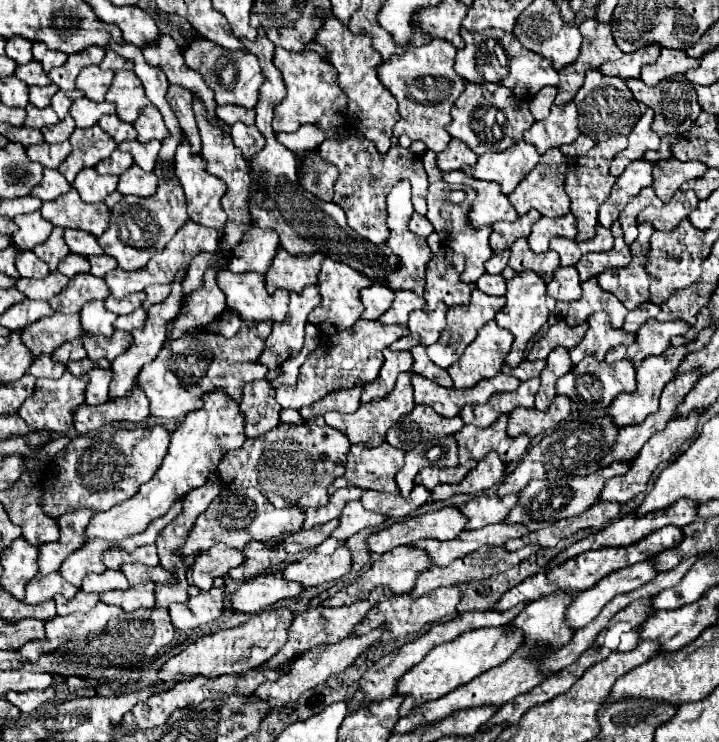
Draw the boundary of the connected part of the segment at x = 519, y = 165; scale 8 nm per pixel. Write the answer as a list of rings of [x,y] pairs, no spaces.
[[[515,142],[511,148],[499,154],[483,154],[477,158],[475,166],[461,168],[465,174],[487,180],[487,182],[497,182],[501,186],[503,194],[509,194],[539,162],[539,152],[535,146],[527,142]]]

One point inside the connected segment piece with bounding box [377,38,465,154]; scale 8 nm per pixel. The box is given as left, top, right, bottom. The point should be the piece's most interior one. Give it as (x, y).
(423, 81)

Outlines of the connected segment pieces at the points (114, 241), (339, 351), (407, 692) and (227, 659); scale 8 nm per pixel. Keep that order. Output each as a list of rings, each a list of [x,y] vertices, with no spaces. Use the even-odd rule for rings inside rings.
[[[157,166],[155,174],[159,176],[159,188],[149,198],[139,196],[123,196],[113,208],[111,208],[111,224],[103,232],[101,238],[97,238],[99,246],[105,254],[113,256],[123,270],[139,270],[145,268],[151,256],[159,250],[163,250],[169,240],[175,236],[175,232],[189,220],[183,188],[179,188],[177,180],[165,180],[163,168]]]
[[[359,320],[353,328],[341,330],[327,340],[323,340],[305,360],[301,366],[301,374],[295,386],[279,386],[275,390],[275,400],[281,404],[281,408],[293,408],[299,410],[303,406],[319,402],[323,396],[335,390],[353,388],[353,386],[365,386],[369,382],[375,382],[379,376],[379,370],[383,366],[383,348],[391,346],[395,340],[407,336],[407,326],[403,324],[383,324],[379,320],[367,322]]]
[[[499,626],[499,628],[471,630],[471,632],[459,636],[453,642],[447,642],[447,644],[441,644],[439,648],[433,648],[431,654],[427,654],[427,658],[423,658],[421,664],[411,668],[403,676],[403,682],[399,682],[397,694],[405,696],[405,700],[401,704],[401,710],[399,710],[401,716],[409,714],[411,708],[415,708],[423,702],[437,700],[437,698],[449,694],[451,690],[471,682],[473,678],[487,672],[489,668],[495,668],[495,666],[503,664],[521,644],[523,644],[523,632],[519,628]]]
[[[269,608],[259,616],[253,616],[249,622],[229,628],[229,630],[219,630],[215,634],[203,636],[197,642],[189,644],[181,654],[169,658],[163,666],[161,672],[173,672],[181,676],[181,680],[191,680],[191,676],[221,676],[221,674],[243,674],[251,668],[259,668],[263,662],[267,662],[273,654],[277,654],[285,642],[287,642],[287,632],[293,622],[293,614],[285,608]]]

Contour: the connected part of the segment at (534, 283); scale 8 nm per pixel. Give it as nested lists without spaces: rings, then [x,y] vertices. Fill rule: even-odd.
[[[519,272],[519,274],[515,274],[513,280],[507,282],[505,306],[495,316],[495,322],[501,328],[507,328],[515,336],[511,352],[503,358],[505,366],[515,368],[515,366],[519,366],[525,360],[525,350],[527,350],[529,340],[541,330],[541,326],[549,320],[549,316],[553,312],[555,312],[555,300],[551,300],[551,296],[547,296],[545,282],[539,280],[539,276],[535,276],[535,272]]]

